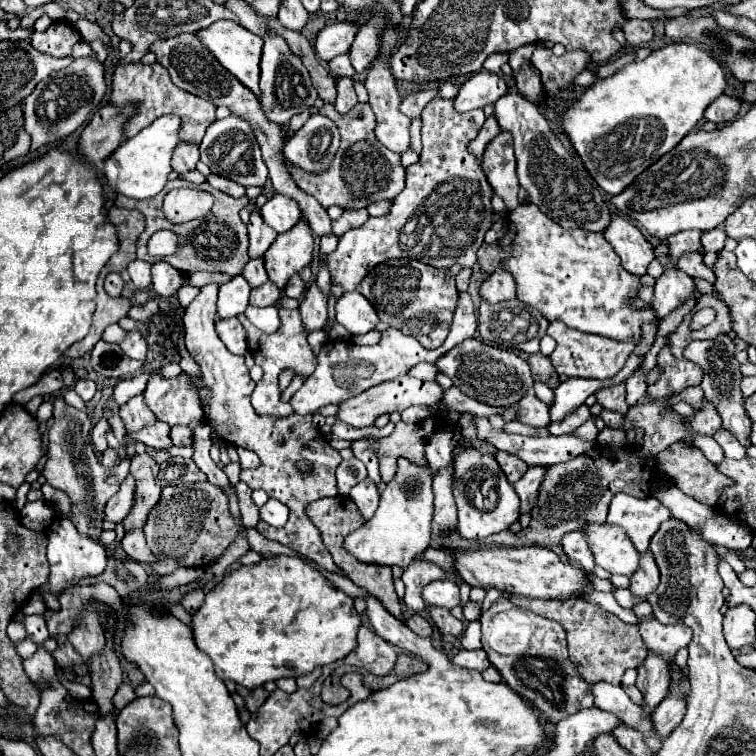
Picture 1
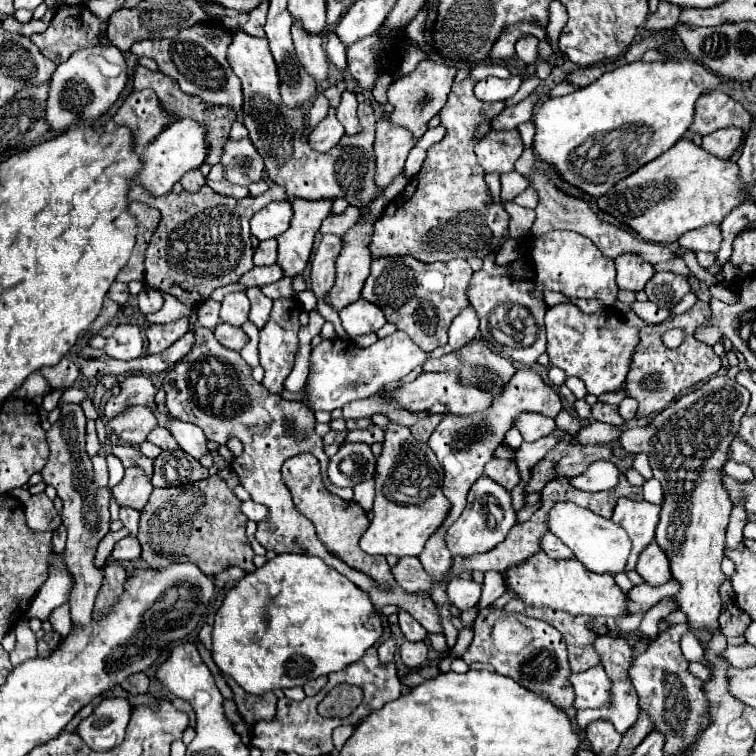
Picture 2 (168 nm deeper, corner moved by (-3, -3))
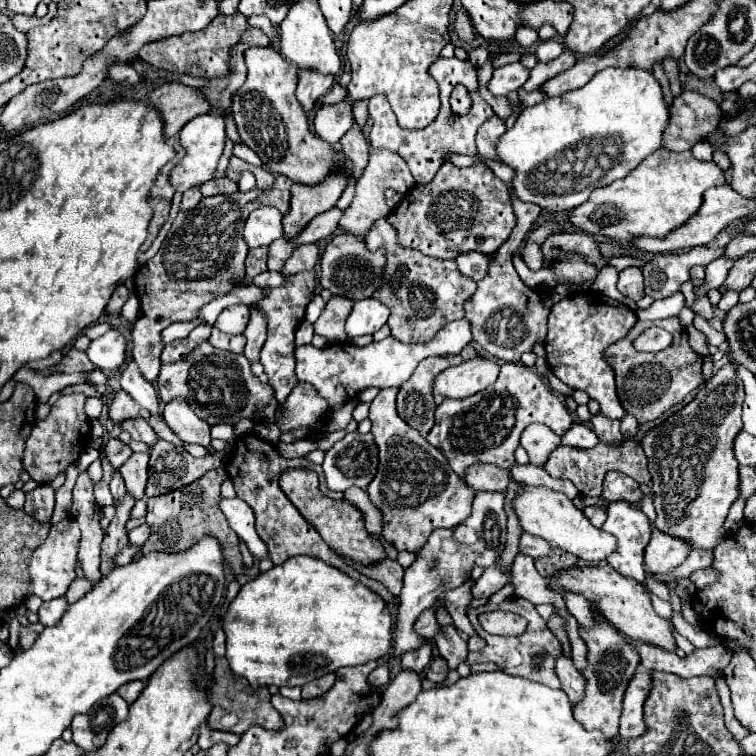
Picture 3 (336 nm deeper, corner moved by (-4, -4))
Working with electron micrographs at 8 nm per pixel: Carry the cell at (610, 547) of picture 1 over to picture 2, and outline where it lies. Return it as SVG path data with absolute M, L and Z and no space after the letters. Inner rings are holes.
M556 502L550 512L548 512L548 530L560 538L576 556L576 560L580 560L584 566L588 566L588 570L592 572L624 572L626 566L626 558L630 554L630 538L626 534L626 530L622 530L622 526L614 524L612 520L606 520L574 502Z

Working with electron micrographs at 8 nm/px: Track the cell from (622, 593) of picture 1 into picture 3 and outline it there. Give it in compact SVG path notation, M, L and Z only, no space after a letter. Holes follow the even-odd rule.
M731 363L721 367L707 383L701 385L695 399L687 403L681 411L667 417L657 427L649 429L641 437L641 447L649 459L649 473L653 477L655 509L657 519L655 527L667 535L683 539L693 549L715 549L719 541L727 535L723 521L735 497L739 497L739 463L733 453L733 439L743 429L741 423L741 405L743 405L743 383L737 379Z

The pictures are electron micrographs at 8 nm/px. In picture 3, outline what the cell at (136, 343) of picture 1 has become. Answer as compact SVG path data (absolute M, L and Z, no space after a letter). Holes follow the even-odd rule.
M111 329L99 339L91 341L87 355L89 359L103 371L115 371L119 369L127 359L127 339L119 329Z

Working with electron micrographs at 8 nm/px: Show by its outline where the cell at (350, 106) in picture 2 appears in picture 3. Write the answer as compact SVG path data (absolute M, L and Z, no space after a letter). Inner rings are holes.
M353 123L353 127L339 141L339 147L353 163L353 177L359 179L363 169L367 167L367 157L369 157L369 143L363 129L357 123Z

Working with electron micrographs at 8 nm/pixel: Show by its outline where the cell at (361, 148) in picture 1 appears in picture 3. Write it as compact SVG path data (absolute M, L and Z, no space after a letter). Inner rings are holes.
M251 47L245 51L245 65L247 65L247 81L245 85L235 93L233 99L233 119L237 123L237 131L241 139L261 157L263 165L273 175L287 175L293 183L315 187L327 179L327 175L341 171L345 177L351 177L351 163L347 163L343 151L335 149L333 145L327 145L321 137L309 131L307 113L303 107L299 107L295 87L297 87L297 67L291 65L279 51L273 51L271 47Z

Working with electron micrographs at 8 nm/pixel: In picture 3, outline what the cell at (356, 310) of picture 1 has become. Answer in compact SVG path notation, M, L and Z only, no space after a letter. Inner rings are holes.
M373 297L361 299L355 303L351 315L347 317L345 333L349 339L367 335L367 333L375 333L387 323L387 319L389 319L389 309L383 303L379 303Z

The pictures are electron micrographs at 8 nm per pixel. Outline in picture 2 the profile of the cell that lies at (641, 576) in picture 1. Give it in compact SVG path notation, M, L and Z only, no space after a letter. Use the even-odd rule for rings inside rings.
M652 542L652 544L648 544L644 548L644 552L638 558L636 572L650 586L666 584L672 578L672 574L670 574L670 560L668 560L668 556L662 552L662 548L656 542Z

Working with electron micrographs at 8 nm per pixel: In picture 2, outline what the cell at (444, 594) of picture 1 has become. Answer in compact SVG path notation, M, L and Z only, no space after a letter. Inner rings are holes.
M452 578L448 582L448 598L458 610L468 610L478 604L482 594L482 584L464 578Z

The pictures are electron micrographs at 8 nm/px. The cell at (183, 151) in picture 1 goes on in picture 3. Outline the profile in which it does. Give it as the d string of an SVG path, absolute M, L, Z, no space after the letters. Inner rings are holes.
M191 187L191 189L187 189L185 193L183 193L183 201L181 201L181 209L193 209L197 203L199 203L199 199L201 199L201 191L199 191L199 187Z

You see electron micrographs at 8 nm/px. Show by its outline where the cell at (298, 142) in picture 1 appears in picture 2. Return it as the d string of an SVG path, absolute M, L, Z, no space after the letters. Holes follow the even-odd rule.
M326 116L312 130L310 146L318 152L326 152L326 150L334 148L334 144L338 144L342 134L344 134L344 126L338 122L338 118L336 116Z

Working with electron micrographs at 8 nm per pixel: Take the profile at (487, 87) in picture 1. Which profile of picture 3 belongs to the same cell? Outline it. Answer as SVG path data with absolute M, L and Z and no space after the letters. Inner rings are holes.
M511 63L511 65L495 69L487 89L493 95L509 95L511 91L521 89L527 79L529 79L529 71L521 63Z

